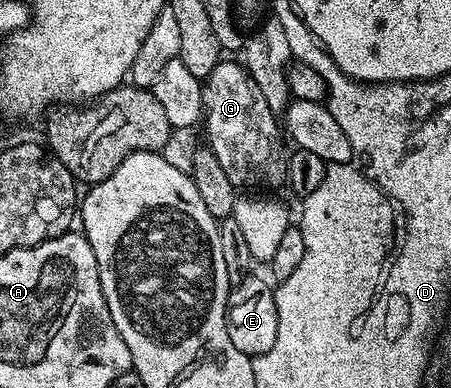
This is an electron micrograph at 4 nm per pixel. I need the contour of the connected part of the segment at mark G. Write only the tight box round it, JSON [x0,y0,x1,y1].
[202,60,288,192]

